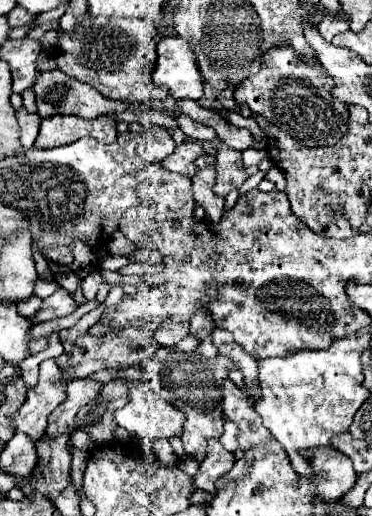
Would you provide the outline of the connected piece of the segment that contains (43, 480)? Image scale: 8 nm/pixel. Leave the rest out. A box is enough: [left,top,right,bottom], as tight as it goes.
[21,433,71,499]

